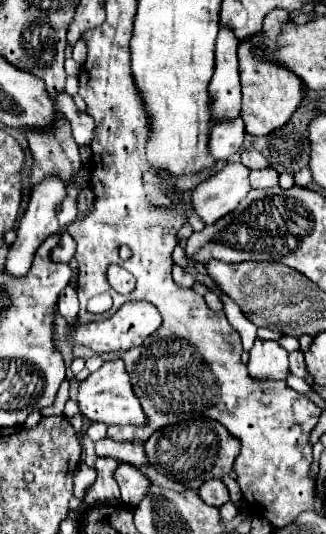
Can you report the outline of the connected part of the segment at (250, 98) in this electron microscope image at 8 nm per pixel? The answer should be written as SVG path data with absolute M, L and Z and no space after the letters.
M256 34L252 38L246 38L240 42L238 46L238 62L240 62L240 82L242 91L242 104L240 116L244 120L246 132L252 136L264 136L280 126L284 126L290 116L296 112L298 104L304 98L304 90L302 90L302 82L300 78L290 72L288 68L268 62L268 60L260 60L256 58L252 52L256 48L260 48L266 42L264 36Z

